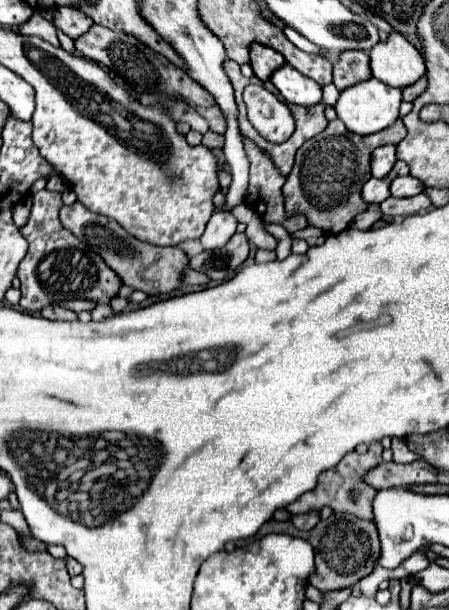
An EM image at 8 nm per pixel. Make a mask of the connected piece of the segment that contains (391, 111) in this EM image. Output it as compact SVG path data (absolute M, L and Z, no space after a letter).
M369 78L365 82L359 82L347 90L341 92L335 110L337 116L345 122L345 126L355 134L375 134L387 126L391 126L399 118L399 106L401 106L401 88L387 86L375 78Z

